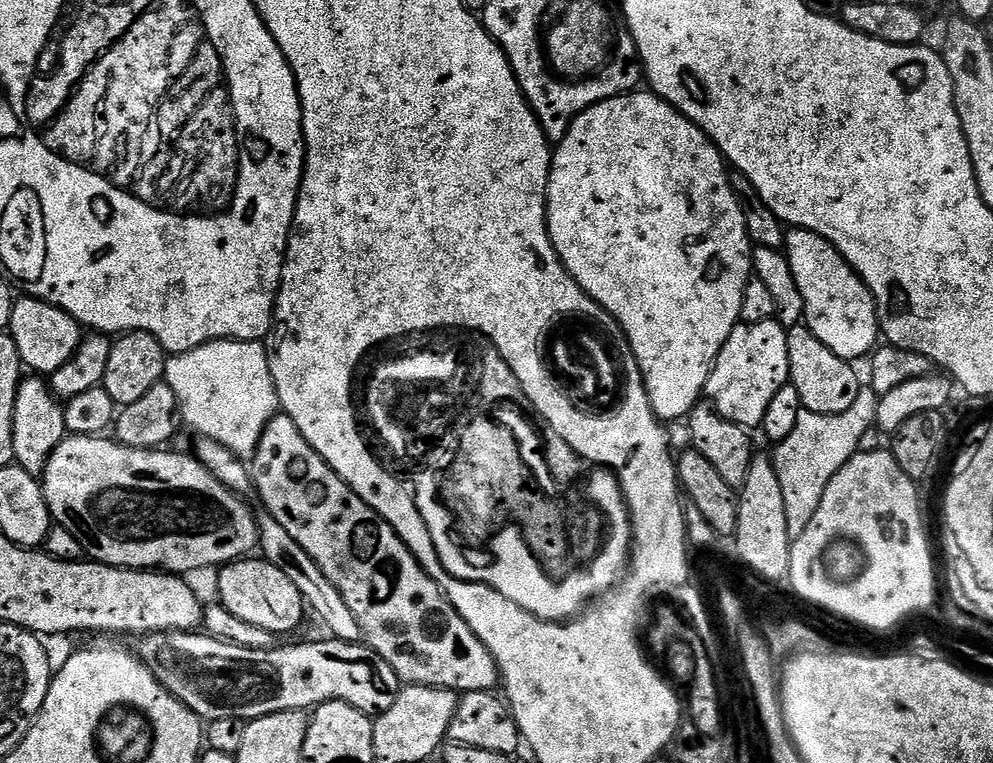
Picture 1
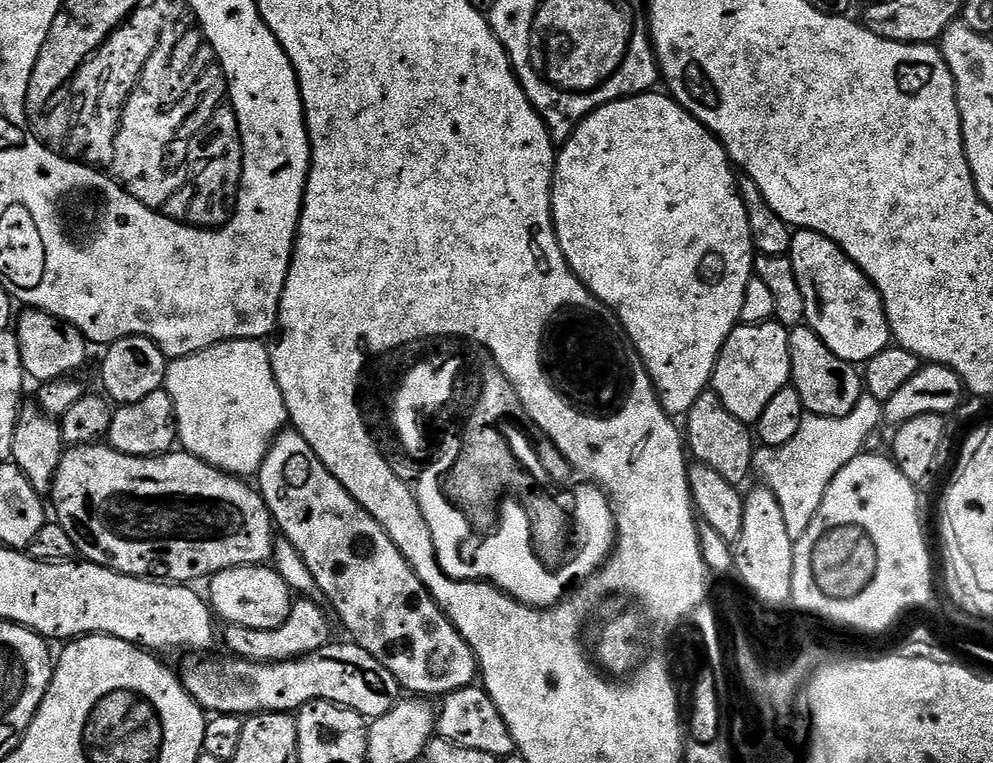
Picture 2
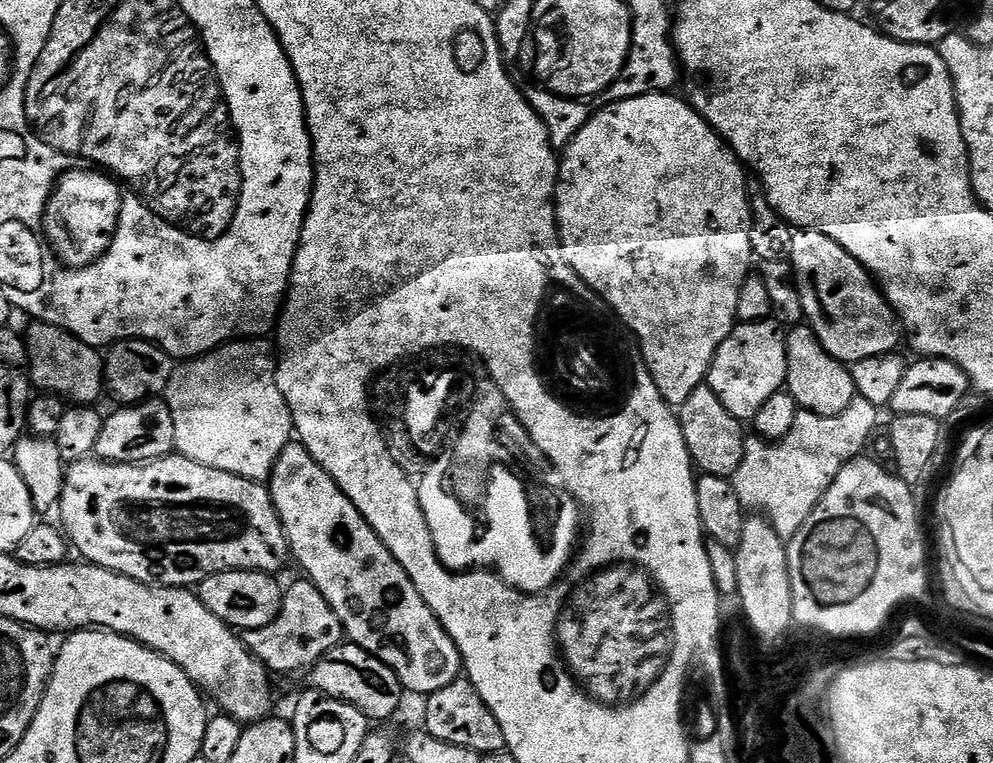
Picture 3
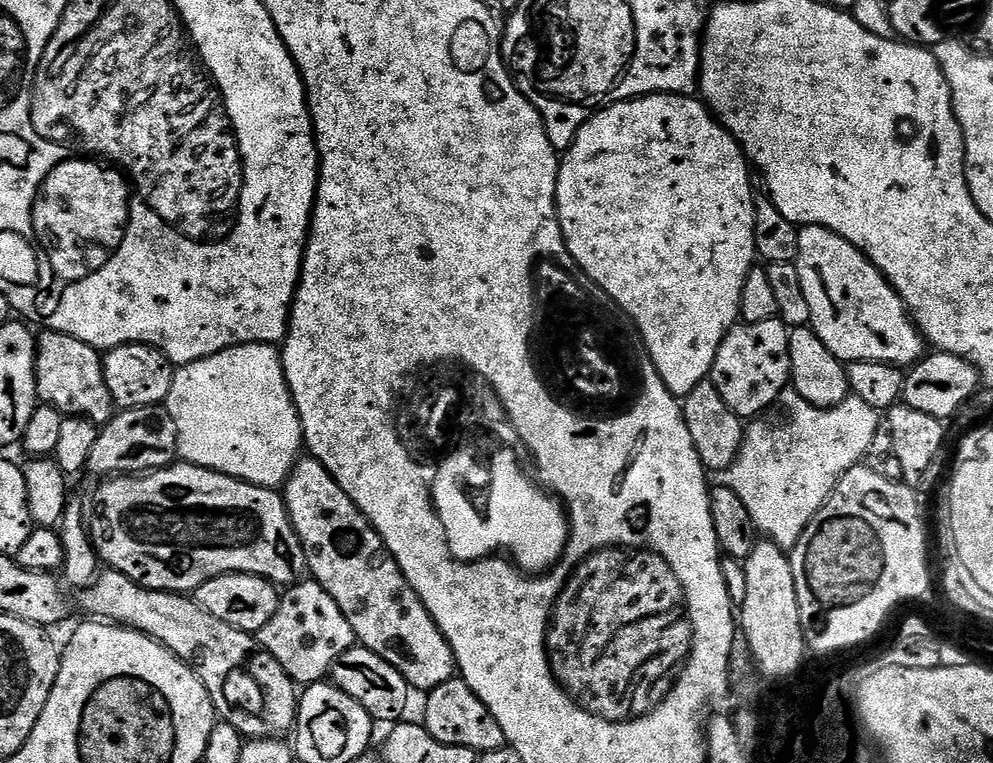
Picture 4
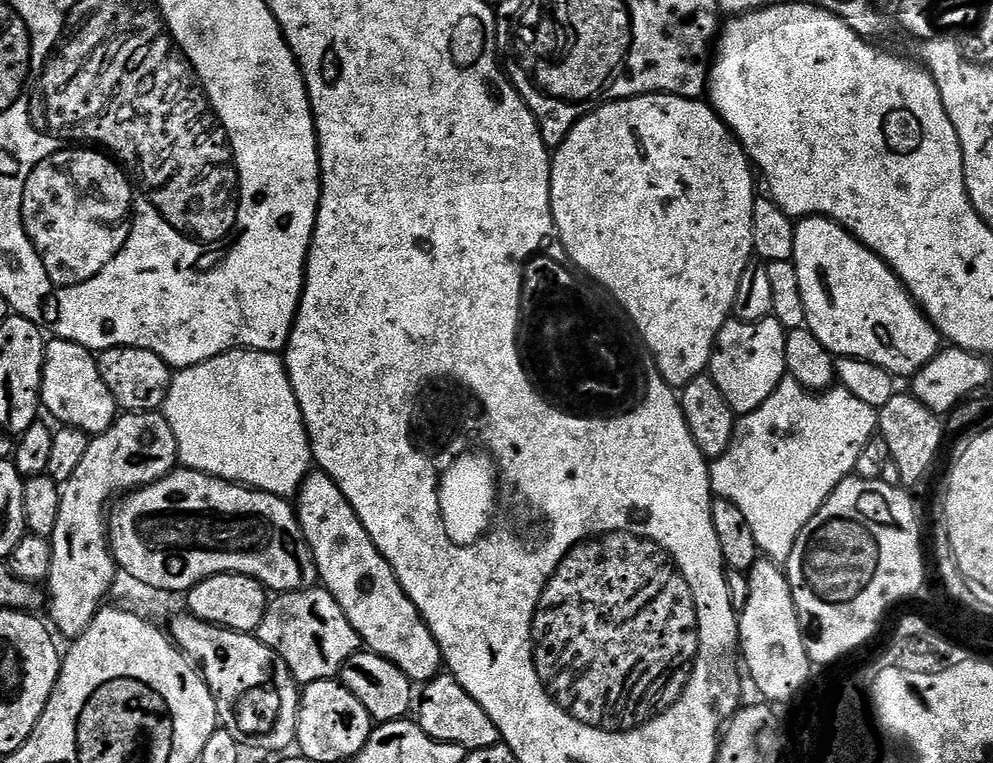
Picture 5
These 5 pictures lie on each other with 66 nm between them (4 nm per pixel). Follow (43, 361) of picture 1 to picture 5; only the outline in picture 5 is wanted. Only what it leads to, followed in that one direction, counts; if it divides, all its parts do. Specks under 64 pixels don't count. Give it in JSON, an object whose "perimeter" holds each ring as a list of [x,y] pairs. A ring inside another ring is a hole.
{"perimeter":[[[59,338],[49,339],[44,346],[40,403],[43,411],[48,411],[57,420],[57,425],[77,428],[89,437],[106,431],[118,415],[114,394],[110,394],[106,382],[102,382],[102,374],[98,374],[96,356],[74,342]]]}

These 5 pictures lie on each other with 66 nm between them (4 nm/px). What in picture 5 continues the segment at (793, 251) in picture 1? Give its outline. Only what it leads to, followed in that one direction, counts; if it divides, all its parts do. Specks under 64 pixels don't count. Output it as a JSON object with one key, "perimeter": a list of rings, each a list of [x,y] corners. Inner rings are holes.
{"perimeter":[[[825,216],[801,219],[796,224],[791,261],[798,270],[802,302],[806,302],[806,326],[815,334],[818,342],[822,342],[822,346],[832,352],[833,357],[853,356],[859,360],[873,360],[875,364],[882,366],[882,370],[897,378],[911,378],[942,351],[940,332],[916,305],[907,286],[896,277],[894,270],[882,257],[871,252],[842,225],[827,220]]]}

